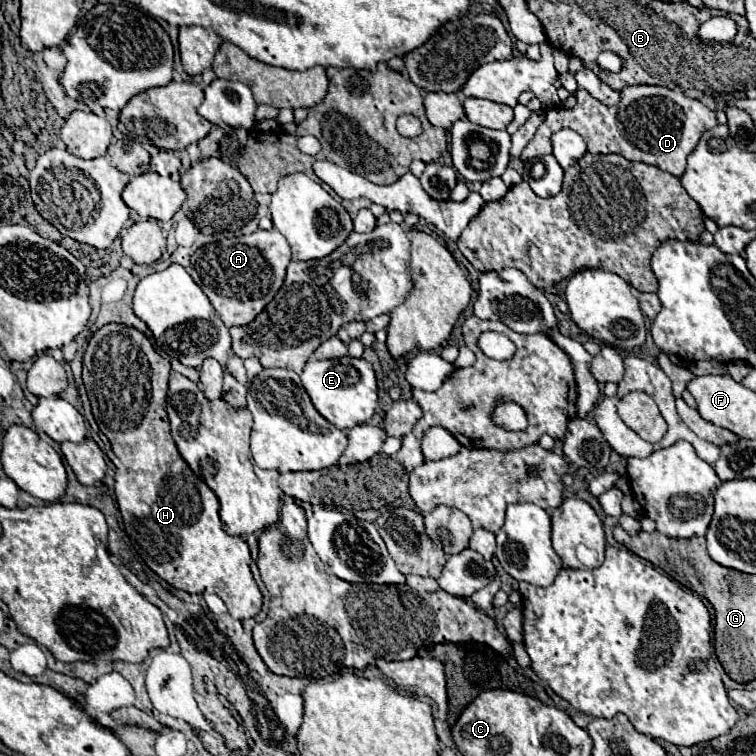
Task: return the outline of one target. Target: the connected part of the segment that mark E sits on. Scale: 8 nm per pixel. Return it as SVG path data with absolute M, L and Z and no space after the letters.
M343 356L339 360L311 358L301 372L301 382L307 394L311 396L311 402L317 408L317 412L339 430L365 424L377 410L377 378L373 366L363 358L351 356Z

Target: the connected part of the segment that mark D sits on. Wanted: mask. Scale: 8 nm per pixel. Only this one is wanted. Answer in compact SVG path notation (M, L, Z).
M629 86L623 90L619 106L613 108L603 106L585 90L577 90L577 106L573 110L559 106L545 112L545 122L521 152L521 160L527 162L549 154L551 134L561 128L571 128L585 140L587 150L593 154L621 154L631 162L645 162L681 178L687 166L687 156L695 150L701 134L717 124L717 116L711 108L665 86Z

